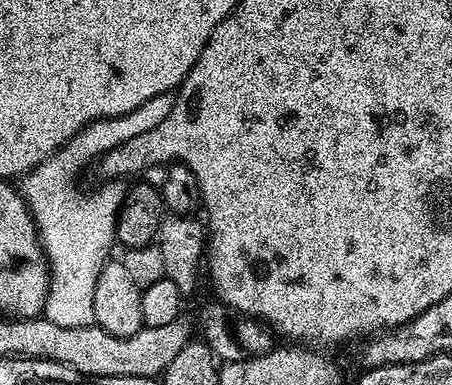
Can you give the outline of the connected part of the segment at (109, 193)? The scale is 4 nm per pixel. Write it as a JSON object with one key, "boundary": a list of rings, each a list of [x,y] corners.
{"boundary":[[[173,93],[155,95],[155,99],[147,99],[135,111],[125,117],[108,117],[92,121],[87,127],[80,129],[62,149],[58,149],[43,163],[36,165],[31,172],[24,174],[19,181],[19,192],[37,225],[37,236],[41,239],[41,250],[49,262],[49,293],[45,297],[43,316],[51,323],[59,323],[59,327],[83,327],[94,324],[93,304],[95,303],[95,283],[101,274],[101,268],[110,260],[112,249],[117,239],[117,212],[125,201],[126,186],[120,180],[109,179],[98,187],[94,193],[77,193],[73,180],[80,175],[81,169],[96,162],[107,151],[127,143],[127,139],[135,139],[135,135],[143,135],[143,131],[151,131],[167,115],[171,115]]]}

